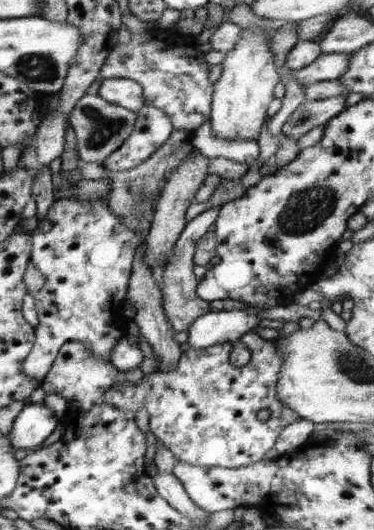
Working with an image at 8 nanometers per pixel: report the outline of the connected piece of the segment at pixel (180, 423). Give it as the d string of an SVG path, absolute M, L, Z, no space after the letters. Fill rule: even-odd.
M253 330L244 333L240 339L251 352L251 361L242 368L230 366L230 342L223 342L213 347L195 349L189 346L189 350L181 355L177 367L167 373L141 373L141 379L137 384L121 382L110 387L104 395L104 400L117 409L136 412L145 409L149 414L149 429L155 434L156 439L183 463L203 467L226 467L238 469L251 465L262 459L267 459L267 451L274 447L280 431L298 418L298 413L289 409L280 399L276 390L279 372L283 359L275 347L274 340L265 339ZM261 409L267 409L270 416L268 420L261 421L257 413Z

